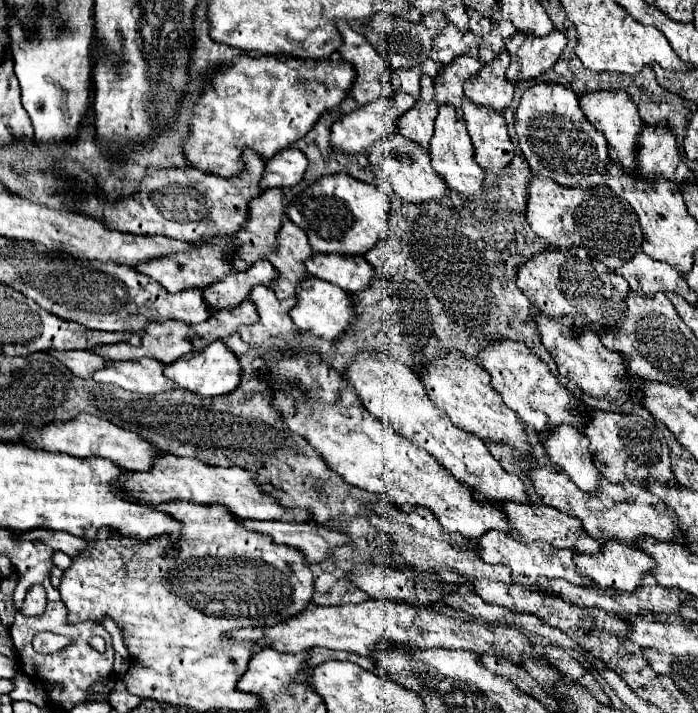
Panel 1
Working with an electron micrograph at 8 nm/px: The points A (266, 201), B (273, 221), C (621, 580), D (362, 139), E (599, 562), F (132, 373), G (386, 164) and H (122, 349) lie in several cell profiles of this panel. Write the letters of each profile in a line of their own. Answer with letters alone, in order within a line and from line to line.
A B
C E
D
F
G
H

